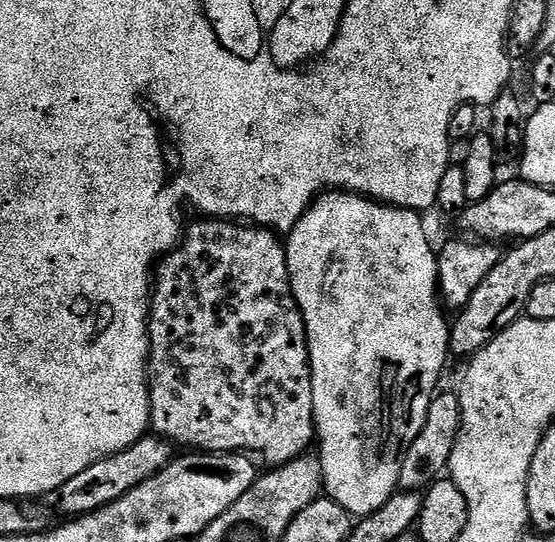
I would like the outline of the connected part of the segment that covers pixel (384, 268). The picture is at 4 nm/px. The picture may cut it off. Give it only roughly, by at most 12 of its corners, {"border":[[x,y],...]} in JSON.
{"border":[[319,195],[284,239],[322,486],[399,490],[450,355],[423,216]]}

